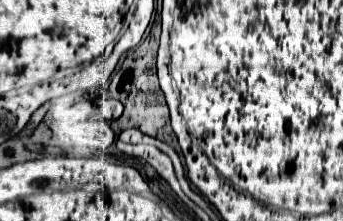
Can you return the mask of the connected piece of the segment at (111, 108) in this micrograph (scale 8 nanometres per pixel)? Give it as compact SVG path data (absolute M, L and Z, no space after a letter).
M97 97L93 103L95 103L99 115L105 121L118 119L124 110L123 104L115 99L103 99L103 97Z

